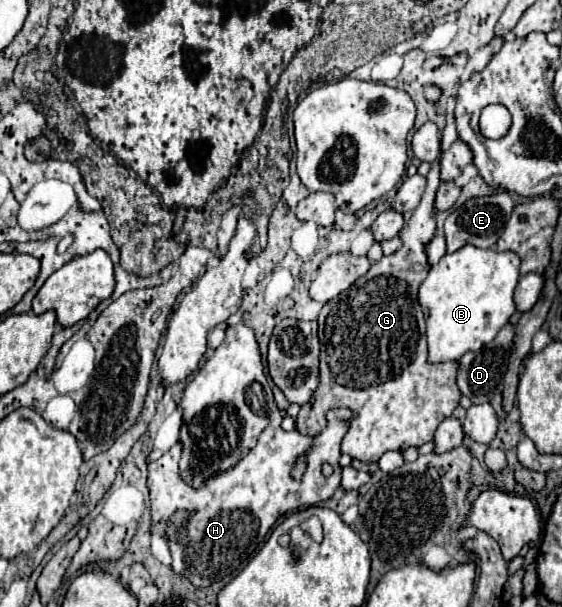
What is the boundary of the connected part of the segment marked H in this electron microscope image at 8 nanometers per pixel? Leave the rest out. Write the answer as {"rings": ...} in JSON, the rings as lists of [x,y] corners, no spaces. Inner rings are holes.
{"rings":[[[348,407],[330,409],[324,431],[314,437],[304,437],[294,431],[284,431],[280,427],[282,411],[276,409],[270,423],[258,437],[256,447],[250,449],[250,453],[232,469],[204,481],[200,489],[184,485],[184,479],[180,477],[180,443],[166,451],[158,461],[150,461],[148,489],[152,505],[152,529],[168,541],[172,569],[190,579],[192,585],[208,587],[236,569],[242,569],[242,565],[256,555],[266,539],[266,533],[280,517],[298,511],[300,507],[320,505],[322,501],[330,499],[340,487],[340,443],[344,433],[348,433],[352,417],[356,417],[356,413]],[[300,455],[308,457],[308,465],[304,475],[294,479],[292,467]],[[322,463],[330,463],[334,467],[330,477],[322,475]]]}

